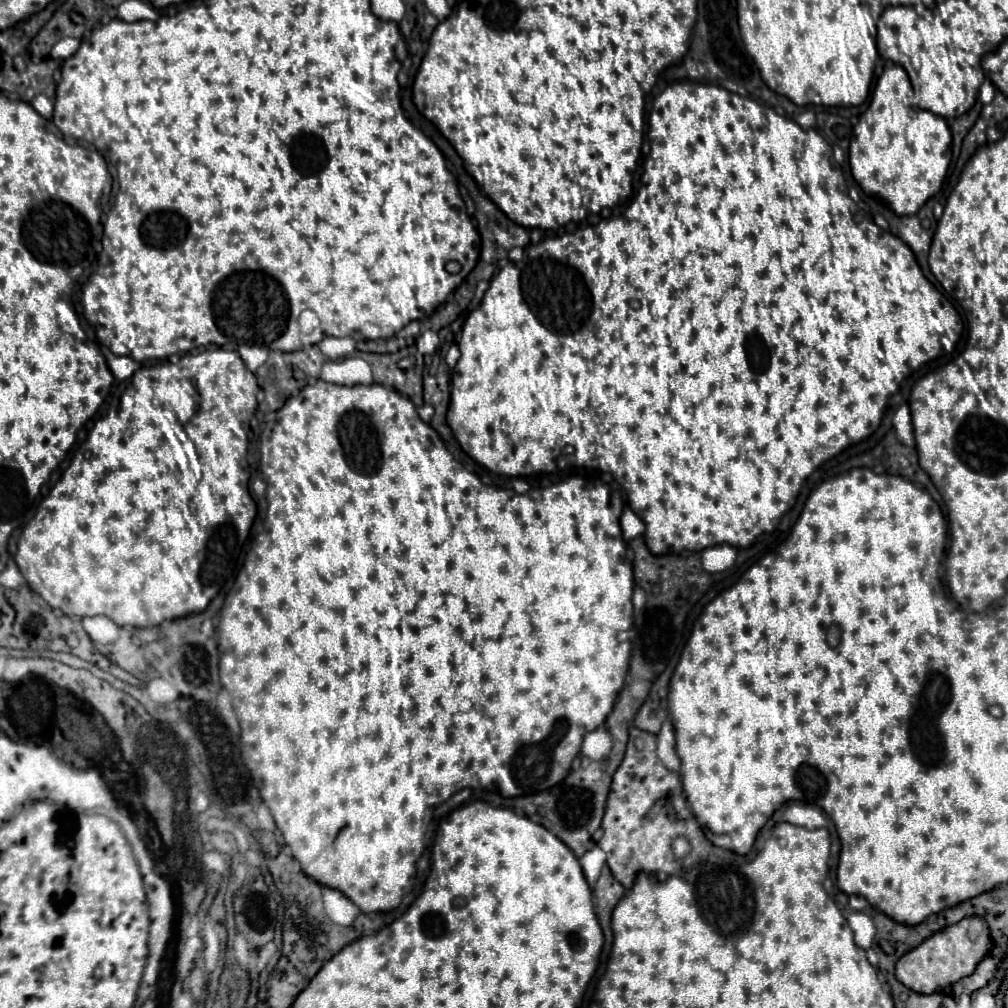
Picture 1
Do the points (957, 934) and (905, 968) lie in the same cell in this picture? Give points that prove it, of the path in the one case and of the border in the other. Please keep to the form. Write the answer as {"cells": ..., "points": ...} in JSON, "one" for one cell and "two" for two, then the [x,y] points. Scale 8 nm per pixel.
{"cells":"one","points":[[955,960],[917,968]]}

